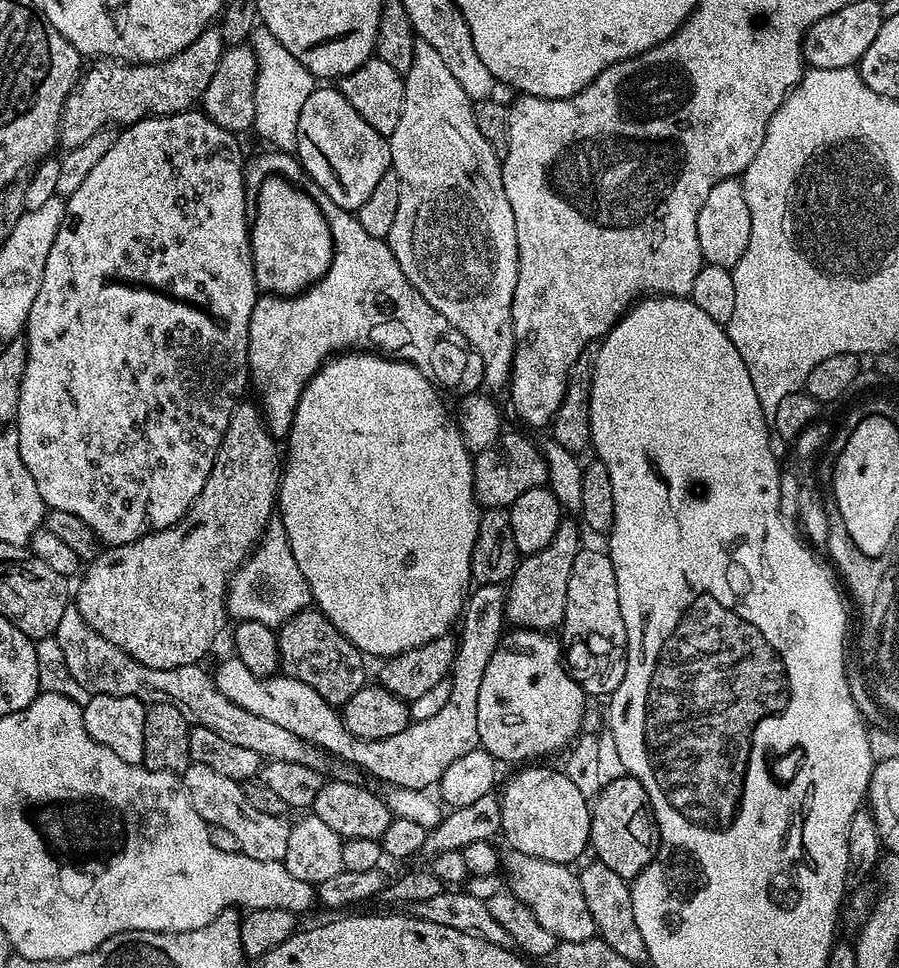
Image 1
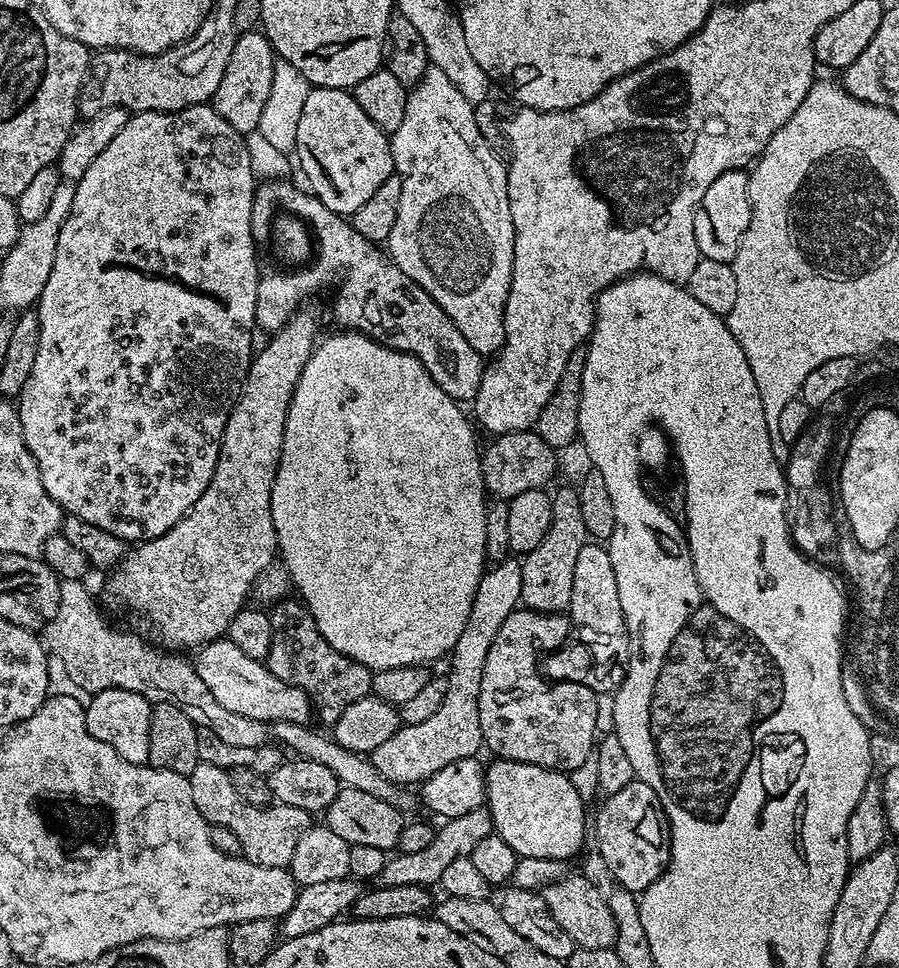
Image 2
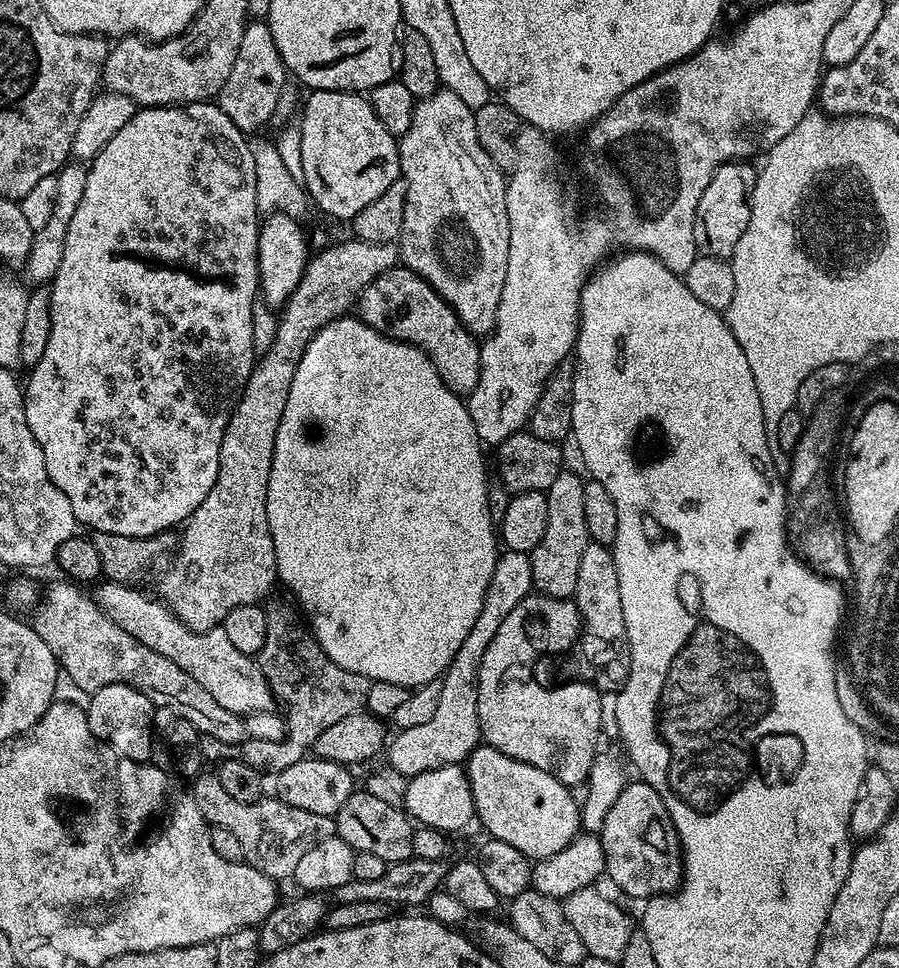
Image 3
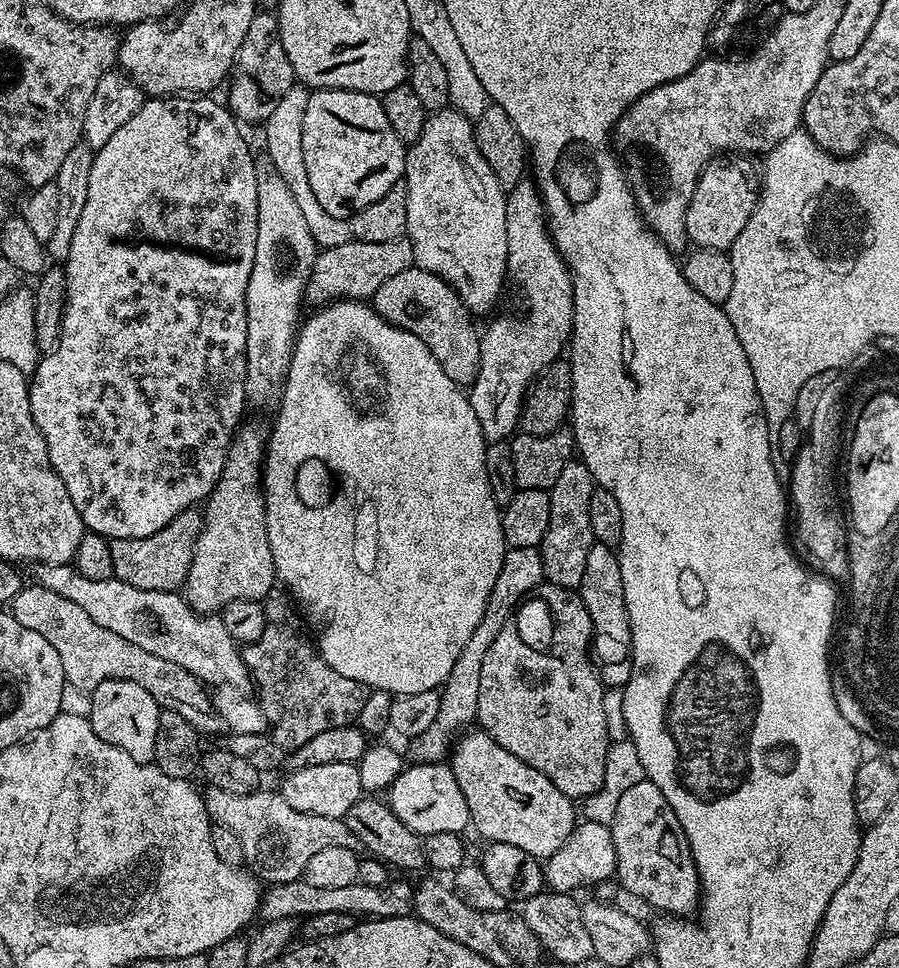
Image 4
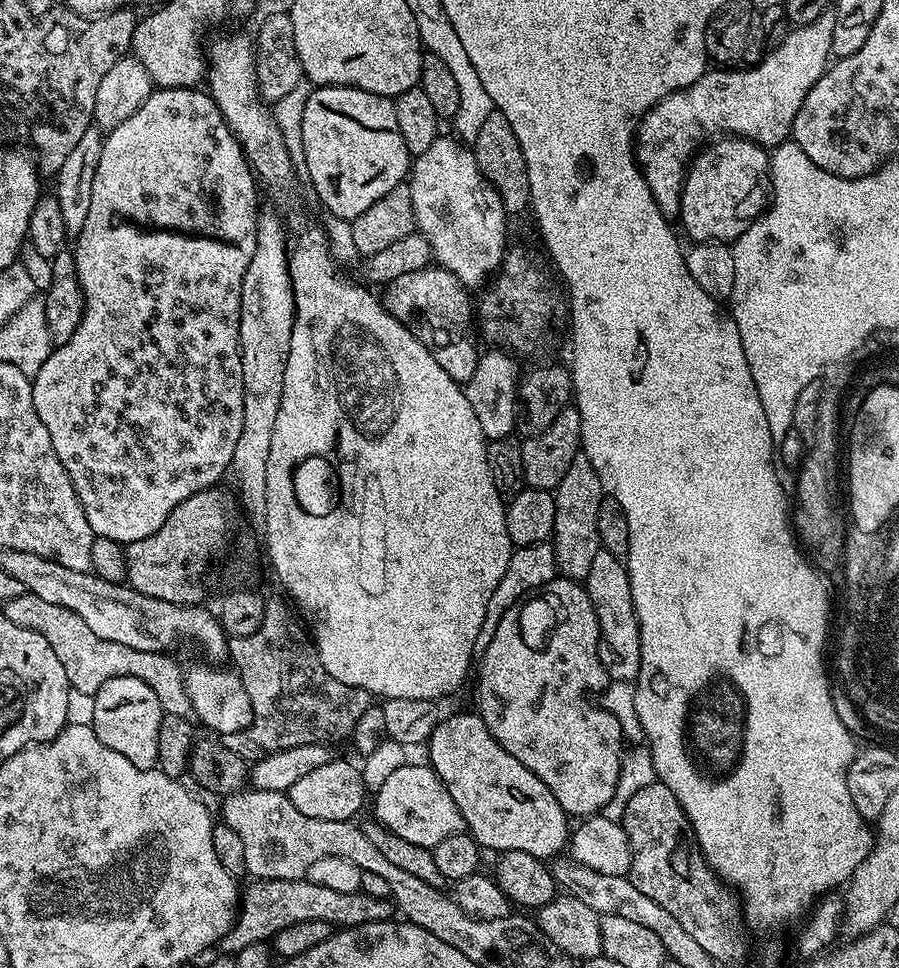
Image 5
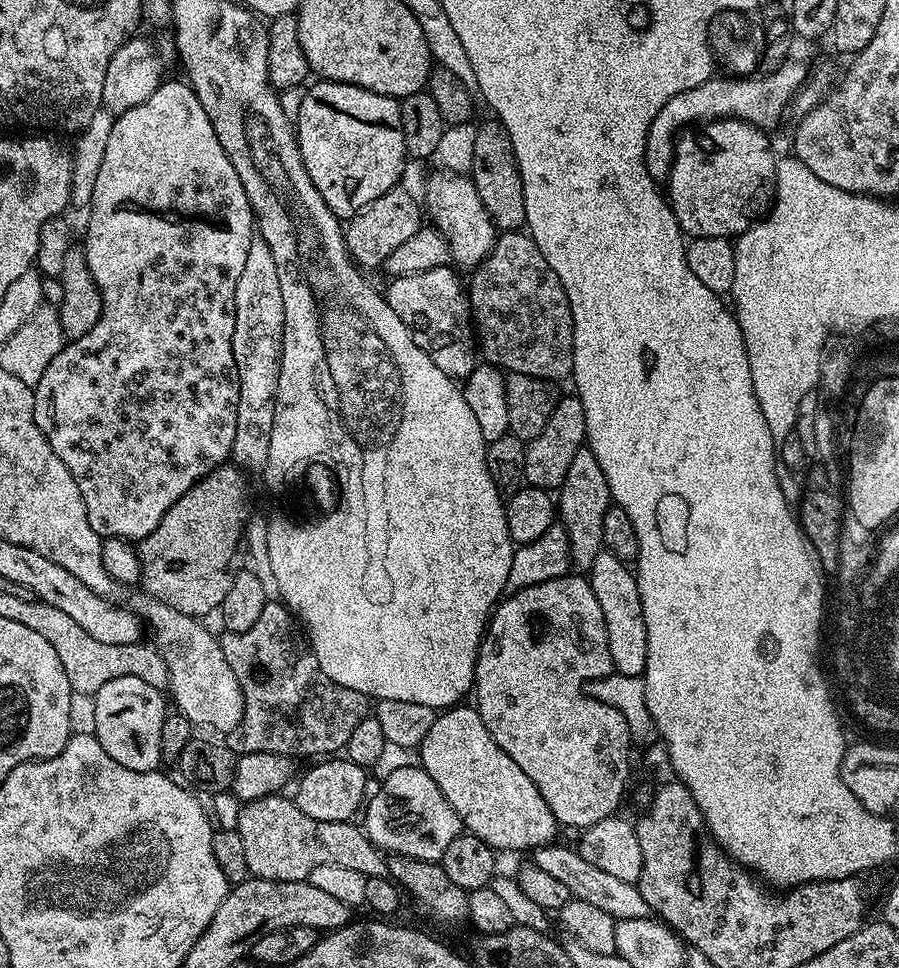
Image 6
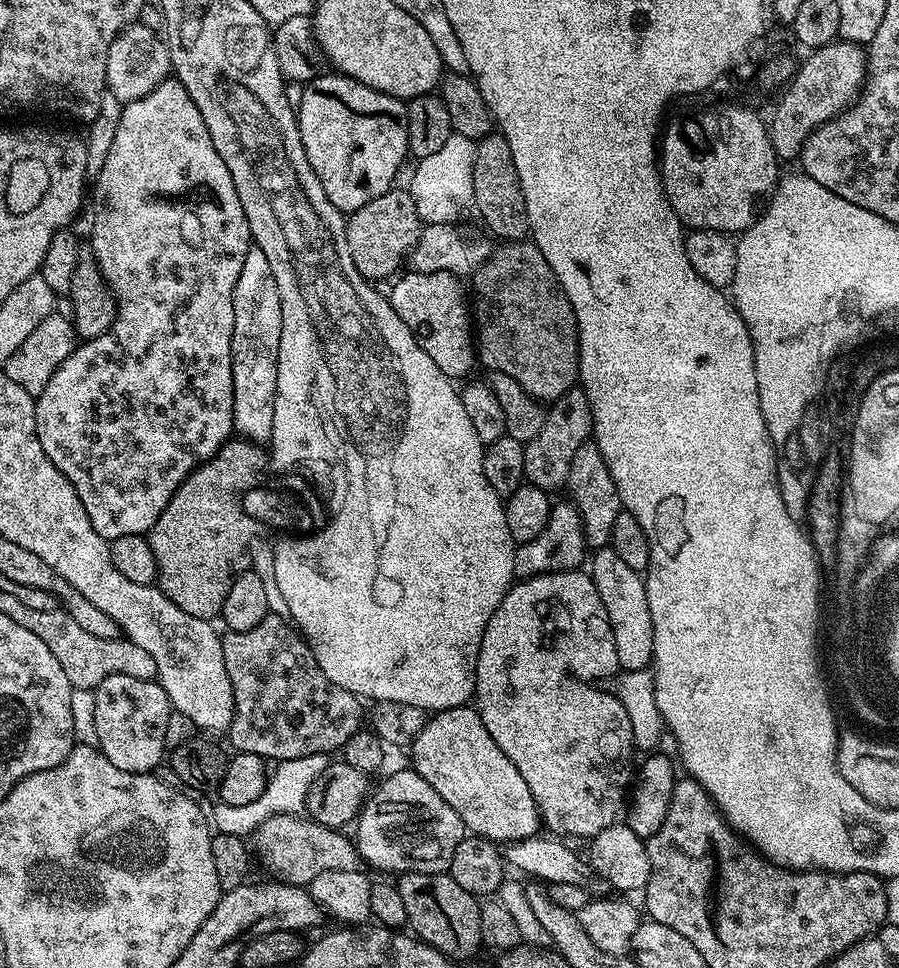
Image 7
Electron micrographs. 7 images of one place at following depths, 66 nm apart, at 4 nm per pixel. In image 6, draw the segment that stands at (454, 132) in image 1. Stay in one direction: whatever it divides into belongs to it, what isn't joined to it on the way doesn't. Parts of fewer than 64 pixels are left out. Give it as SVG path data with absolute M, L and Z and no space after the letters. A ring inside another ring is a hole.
M440 174L428 184L428 193L422 196L426 205L426 216L434 222L434 227L446 238L452 255L453 265L461 264L467 270L475 268L490 254L496 244L498 229L478 196L474 182L464 174ZM428 203L428 204L427 204Z

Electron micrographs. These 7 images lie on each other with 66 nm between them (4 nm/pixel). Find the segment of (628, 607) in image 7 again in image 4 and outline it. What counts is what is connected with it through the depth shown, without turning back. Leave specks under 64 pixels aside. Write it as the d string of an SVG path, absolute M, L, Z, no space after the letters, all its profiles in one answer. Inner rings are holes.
M593 543L586 558L586 571L582 573L582 582L578 589L582 602L590 614L592 623L591 655L598 665L598 675L612 690L623 689L632 677L632 635L630 618L626 614L626 594L622 582L620 557L605 544Z

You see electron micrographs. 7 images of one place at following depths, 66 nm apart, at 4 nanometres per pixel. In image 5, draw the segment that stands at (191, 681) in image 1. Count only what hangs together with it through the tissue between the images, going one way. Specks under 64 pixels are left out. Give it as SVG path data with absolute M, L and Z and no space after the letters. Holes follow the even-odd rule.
M23 592L18 598L3 601L2 610L6 614L6 618L10 618L10 622L14 622L14 626L34 630L38 634L42 634L42 638L46 638L46 642L50 642L50 646L54 646L54 654L58 654L58 662L62 662L62 666L66 670L69 689L82 690L82 694L95 696L96 691L102 686L102 682L106 682L110 678L138 678L142 682L146 682L146 686L150 686L150 690L154 690L154 694L158 694L158 702L165 712L178 714L178 718L193 719L190 694L186 694L184 685L185 669L179 668L171 660L171 655L150 650L134 650L131 646L122 646L119 642L106 642L106 638L98 638L98 634L94 634L94 630L90 630L90 626L86 626L86 622L82 622L82 618L78 618L78 614L74 610L66 610L66 606L46 602L45 599L38 598L29 592Z

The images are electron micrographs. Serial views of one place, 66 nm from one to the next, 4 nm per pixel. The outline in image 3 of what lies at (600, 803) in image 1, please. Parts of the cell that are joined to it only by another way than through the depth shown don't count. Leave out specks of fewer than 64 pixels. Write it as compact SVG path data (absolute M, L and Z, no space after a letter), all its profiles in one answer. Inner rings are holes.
M628 782L621 794L606 814L605 822L598 833L602 850L605 854L607 878L613 880L628 896L633 896L639 902L647 902L654 896L667 896L676 891L684 878L684 852L680 849L680 839L676 827L672 825L670 814L658 794L648 784L643 782Z

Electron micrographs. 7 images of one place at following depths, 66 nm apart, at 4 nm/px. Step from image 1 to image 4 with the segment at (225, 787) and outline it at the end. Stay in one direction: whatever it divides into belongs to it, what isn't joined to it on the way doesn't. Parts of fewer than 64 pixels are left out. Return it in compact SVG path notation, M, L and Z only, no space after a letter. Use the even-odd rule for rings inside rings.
M213 787L207 791L203 793L203 798L209 820L213 825L229 829L242 842L244 864L269 885L301 879L310 857L329 846L359 847L344 820L302 814L302 810L294 810L294 806L289 806L280 797L279 791L257 790L250 794L230 794L229 791Z

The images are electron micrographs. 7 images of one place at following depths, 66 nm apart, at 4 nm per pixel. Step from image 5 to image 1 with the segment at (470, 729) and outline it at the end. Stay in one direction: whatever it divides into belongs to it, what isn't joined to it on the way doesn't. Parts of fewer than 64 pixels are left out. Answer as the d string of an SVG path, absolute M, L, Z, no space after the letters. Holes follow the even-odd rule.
M524 766L517 776L512 776L508 780L508 785L505 786L504 792L499 793L500 798L500 831L503 839L508 839L507 847L513 852L521 852L522 854L530 854L534 858L542 858L546 862L558 862L559 864L571 865L572 860L576 860L585 851L586 853L590 848L590 841L592 839L592 810L590 807L590 800L582 796L581 791L574 786L574 783L567 777L563 770L555 772L552 768L532 768L536 766Z

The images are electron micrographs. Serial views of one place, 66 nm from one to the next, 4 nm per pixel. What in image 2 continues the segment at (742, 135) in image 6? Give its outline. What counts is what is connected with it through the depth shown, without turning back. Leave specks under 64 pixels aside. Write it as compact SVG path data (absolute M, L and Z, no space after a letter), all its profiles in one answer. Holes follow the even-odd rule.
M744 170L727 172L714 178L706 194L702 194L702 202L694 214L694 238L703 259L731 264L738 254L738 246L742 246L742 234L746 234L752 217L748 177L749 173Z

